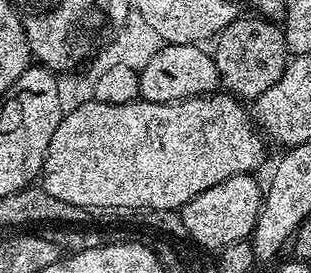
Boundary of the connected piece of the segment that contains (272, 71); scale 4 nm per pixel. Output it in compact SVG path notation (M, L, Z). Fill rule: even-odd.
M253 18L234 19L212 43L212 54L218 70L219 84L229 94L242 101L253 101L260 97L260 93L272 89L272 85L280 81L287 63L292 58L290 50L286 48L281 26L268 19Z

